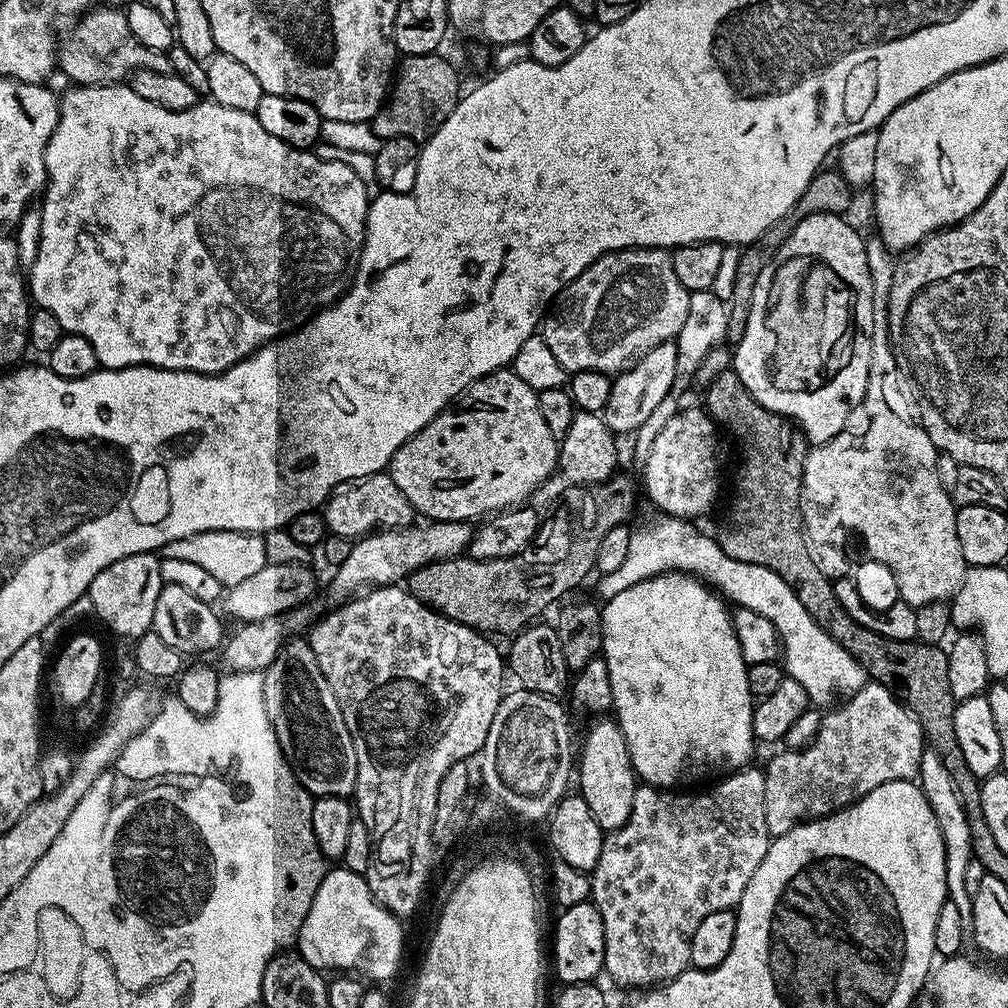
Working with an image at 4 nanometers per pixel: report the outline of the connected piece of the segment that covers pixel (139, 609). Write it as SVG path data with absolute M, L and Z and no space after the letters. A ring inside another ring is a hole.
M139 552L130 554L126 558L118 558L118 562L106 566L106 570L102 570L102 574L98 574L98 578L94 578L94 582L90 582L86 593L92 603L94 616L97 616L110 631L117 632L120 636L137 638L146 634L154 622L154 606L158 602L158 594L165 585L160 562L161 557L156 552Z

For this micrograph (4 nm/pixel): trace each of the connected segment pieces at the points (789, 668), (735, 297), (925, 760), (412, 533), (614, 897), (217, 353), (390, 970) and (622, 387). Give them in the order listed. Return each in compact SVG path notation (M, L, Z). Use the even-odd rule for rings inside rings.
M660 519L664 520L648 524L645 528L636 526L631 529L630 546L622 566L599 577L601 601L614 598L614 594L622 594L622 590L630 590L630 586L638 586L638 582L660 576L663 572L686 572L697 580L703 580L733 605L755 610L774 622L774 630L778 630L782 645L783 671L796 680L802 690L806 690L813 705L831 705L831 700L839 692L851 694L864 687L864 667L839 642L830 638L830 634L826 634L826 630L822 630L818 622L810 618L810 614L806 614L806 606L798 602L798 594L794 594L790 585L782 582L774 570L730 558L730 554L722 550L715 535L707 536L687 519Z
M821 170L816 173L810 186L806 186L802 198L798 198L798 202L794 202L794 206L782 218L778 218L778 222L774 222L774 226L770 226L770 230L766 230L766 234L762 234L754 242L743 245L741 252L744 253L737 258L736 273L732 276L732 300L730 298L730 307L728 308L728 326L737 337L746 334L748 311L752 305L754 286L758 286L758 277L762 275L762 270L766 270L770 258L774 258L774 254L780 249L782 242L786 242L786 238L790 238L794 226L798 226L798 222L802 222L802 218L810 218L810 214L838 216L847 213L847 208L852 204L852 195L854 195L854 189L848 184L846 178L840 175L839 171Z
M931 750L922 754L918 783L922 794L926 794L926 802L930 802L930 810L934 810L934 818L938 822L938 830L942 834L942 842L946 850L946 886L948 899L958 906L958 914L962 914L962 922L968 926L972 923L972 896L966 894L966 866L974 859L970 842L970 822L966 818L966 810L958 790L954 786L954 778L950 778L950 770L942 766L942 758Z
M443 520L426 522L425 525L418 524L409 525L405 529L385 529L375 533L369 533L365 537L357 539L349 547L344 555L344 560L337 565L337 572L330 580L326 588L326 596L331 601L330 604L339 606L347 600L351 600L353 596L363 593L366 589L372 587L389 587L407 579L408 575L414 570L429 564L430 561L445 560L450 557L463 555L468 544L472 540L473 527L467 521L459 520Z
M749 766L747 768L740 769L739 772L733 772L725 775L721 784L716 784L713 788L708 788L705 792L680 792L684 790L661 790L652 787L650 784L641 783L634 790L634 806L630 806L630 818L622 825L618 830L607 833L602 842L602 854L598 858L598 866L592 869L590 873L590 879L592 882L592 895L590 897L591 903L595 904L598 914L602 914L602 926L604 927L604 972L606 976L609 976L616 984L621 984L624 988L640 988L636 990L647 990L657 987L661 984L668 983L669 980L678 978L684 972L689 971L692 959L690 958L690 942L694 938L694 930L698 930L698 925L702 922L702 918L707 918L709 914L714 914L714 910L726 910L727 908L735 909L740 903L742 894L746 890L746 886L750 882L750 878L754 878L754 870L758 870L758 866L762 862L762 858L766 858L766 850L770 843L770 837L768 834L768 827L766 826L766 782L764 781L763 771L756 766Z
M124 82L119 84L85 84L83 86L72 86L69 89L65 96L61 95L59 97L60 117L58 118L58 126L46 146L46 154L44 155L48 182L45 184L42 193L44 204L39 205L42 214L42 238L38 242L38 254L30 265L30 271L26 276L26 287L36 308L50 310L50 314L54 314L54 318L58 318L58 322L64 327L65 333L86 338L86 342L90 342L90 346L94 346L96 363L100 368L133 368L139 364L148 364L152 368L165 368L175 372L178 370L203 372L205 374L225 372L239 360L245 360L253 352L257 352L262 345L268 344L271 340L278 340L281 336L301 327L305 321L315 316L317 312L335 304L347 292L348 285L352 283L352 278L356 274L356 267L362 254L368 205L370 203L370 189L358 179L358 174L354 174L354 170L350 170L350 166L342 166L342 162L320 160L316 157L315 151L312 150L291 148L286 142L274 138L274 134L266 134L262 122L258 122L255 114L242 110L230 110L230 106L198 102L186 110L166 110L166 106L154 106L154 102L146 102L146 98L134 94L134 90Z
M343 866L325 871L322 882L314 894L314 902L310 902L310 910L306 910L306 918L300 927L300 933L294 941L300 959L305 960L317 970L324 968L340 968L341 973L363 974L369 981L388 980L400 968L400 955L404 952L404 928L401 917L388 912L374 898L367 879Z
M660 343L612 380L612 390L604 417L613 433L632 432L635 428L642 427L659 410L660 403L671 394L672 387L676 384L678 356L675 343Z

